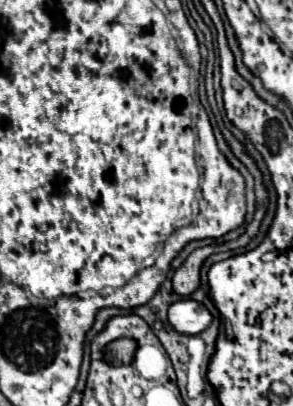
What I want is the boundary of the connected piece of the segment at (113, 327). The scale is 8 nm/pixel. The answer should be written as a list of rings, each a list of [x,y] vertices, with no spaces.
[[[128,314],[128,316],[116,316],[112,318],[106,328],[94,338],[92,348],[104,348],[110,342],[118,340],[118,338],[134,338],[138,342],[138,346],[142,344],[154,344],[158,346],[158,338],[154,336],[154,332],[150,330],[150,326],[136,314]]]

